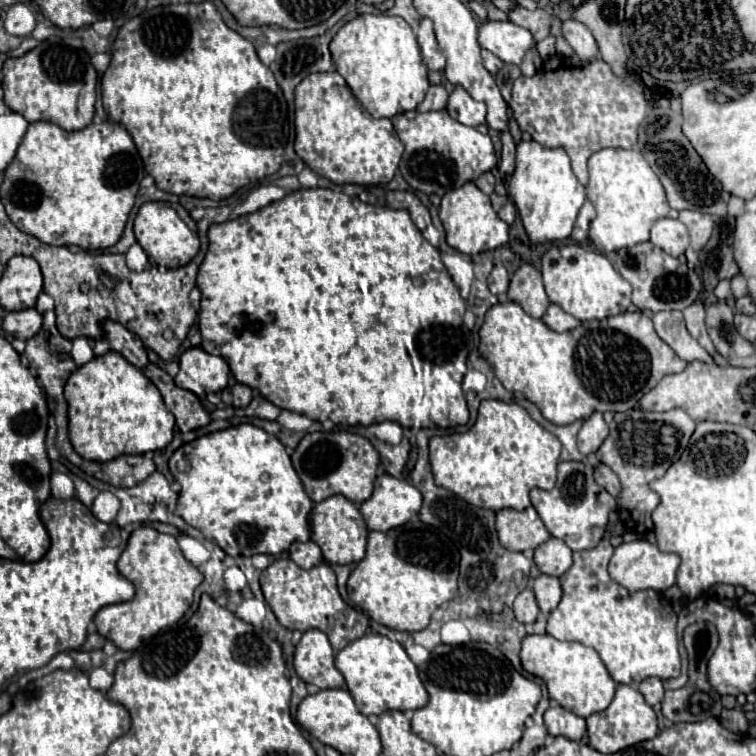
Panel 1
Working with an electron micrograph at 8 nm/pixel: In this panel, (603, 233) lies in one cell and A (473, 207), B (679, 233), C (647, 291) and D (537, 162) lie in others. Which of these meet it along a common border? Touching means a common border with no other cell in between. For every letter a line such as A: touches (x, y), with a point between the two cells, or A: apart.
A: apart
B: touches (654, 223)
C: touches (630, 246)
D: touches (585, 193)

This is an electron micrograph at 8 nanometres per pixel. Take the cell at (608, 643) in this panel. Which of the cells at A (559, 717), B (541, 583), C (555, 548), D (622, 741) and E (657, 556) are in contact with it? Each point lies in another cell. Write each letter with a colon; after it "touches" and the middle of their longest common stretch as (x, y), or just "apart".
A: apart
B: touches (560, 597)
C: touches (570, 565)
D: touches (628, 684)
E: touches (624, 586)

